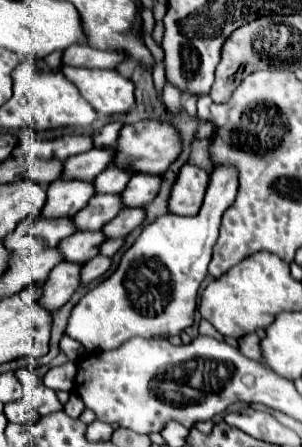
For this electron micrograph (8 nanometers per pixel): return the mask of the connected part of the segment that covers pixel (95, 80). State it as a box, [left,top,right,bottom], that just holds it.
[62,67,136,113]

